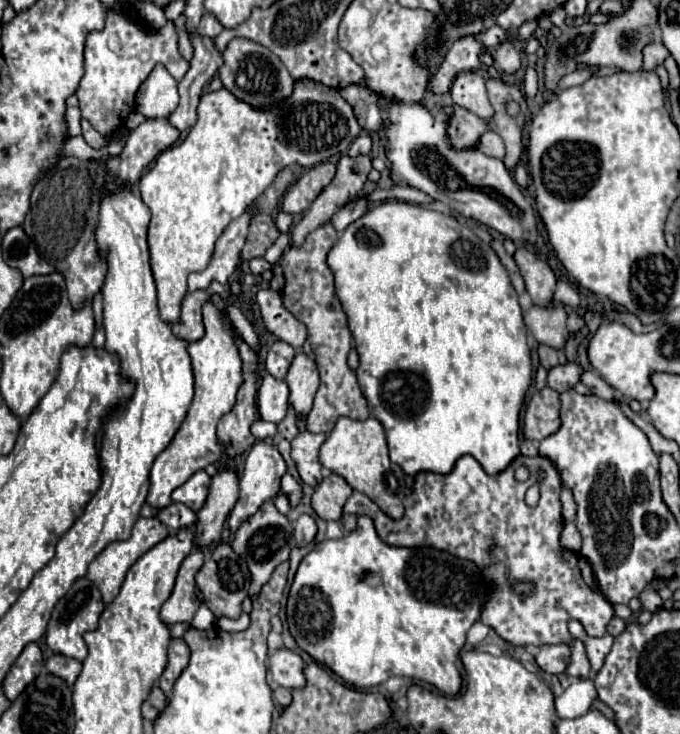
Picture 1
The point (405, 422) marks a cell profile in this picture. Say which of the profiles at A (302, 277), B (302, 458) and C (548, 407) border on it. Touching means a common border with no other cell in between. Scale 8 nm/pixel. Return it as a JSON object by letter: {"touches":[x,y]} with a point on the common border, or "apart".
{"A":{"touches":[336,295]},"B":"apart","C":{"touches":[521,416]}}

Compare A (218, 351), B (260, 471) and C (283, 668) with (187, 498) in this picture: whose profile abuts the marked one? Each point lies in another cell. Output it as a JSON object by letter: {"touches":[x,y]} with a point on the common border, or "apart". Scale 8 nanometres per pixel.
{"A":{"touches":[184,482]},"B":"apart","C":"apart"}

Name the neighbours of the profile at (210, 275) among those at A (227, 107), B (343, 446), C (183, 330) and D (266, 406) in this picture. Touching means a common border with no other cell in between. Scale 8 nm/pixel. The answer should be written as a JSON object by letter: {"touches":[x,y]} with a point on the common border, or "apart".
{"A":{"touches":[213,249]},"B":"apart","C":{"touches":[198,289]},"D":"apart"}

